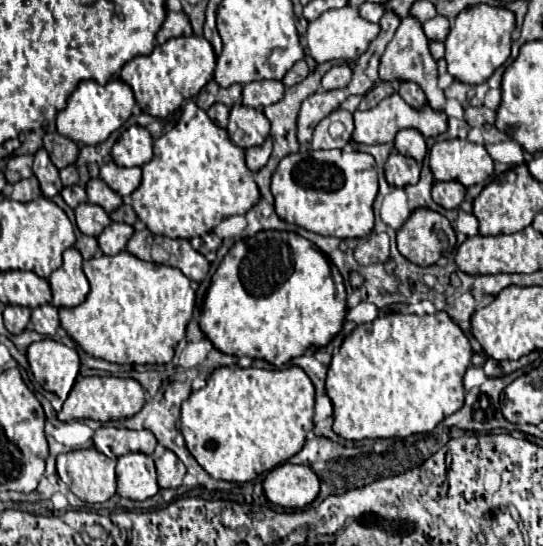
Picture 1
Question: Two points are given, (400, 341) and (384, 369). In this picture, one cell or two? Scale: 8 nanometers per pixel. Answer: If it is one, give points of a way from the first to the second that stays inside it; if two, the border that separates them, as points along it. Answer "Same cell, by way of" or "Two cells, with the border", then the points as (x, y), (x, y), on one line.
Same cell, by way of (397, 355)

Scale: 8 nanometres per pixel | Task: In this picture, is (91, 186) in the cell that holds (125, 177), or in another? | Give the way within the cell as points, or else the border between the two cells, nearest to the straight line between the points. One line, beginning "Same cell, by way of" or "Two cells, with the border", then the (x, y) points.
Two cells, with the border (100, 177), (111, 190), (120, 194), (122, 199), (124, 199)

